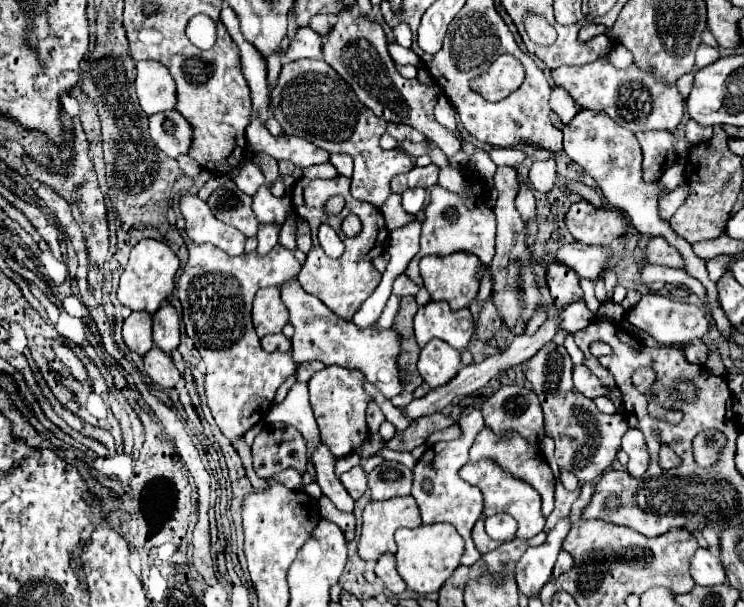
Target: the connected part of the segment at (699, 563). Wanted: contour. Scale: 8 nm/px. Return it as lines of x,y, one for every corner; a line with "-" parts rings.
698,548
696,554
690,560
690,576
700,586
714,586
722,584
726,580
726,572
718,560
708,548

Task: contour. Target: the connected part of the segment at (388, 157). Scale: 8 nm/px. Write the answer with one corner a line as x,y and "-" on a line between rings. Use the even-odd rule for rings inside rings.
296,60
282,66
278,86
270,94
274,118
280,120
286,134
304,138
326,152
342,152
354,158
352,196
380,208
390,196
390,180
396,174
410,172
414,162
404,150
382,150
380,136
386,132
382,122
366,108
354,90
324,60

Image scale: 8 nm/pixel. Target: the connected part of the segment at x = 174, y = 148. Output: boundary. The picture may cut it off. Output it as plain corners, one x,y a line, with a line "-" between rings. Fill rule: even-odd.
176,110
158,112
150,116
150,136
164,154
178,158
186,154
192,144
192,126

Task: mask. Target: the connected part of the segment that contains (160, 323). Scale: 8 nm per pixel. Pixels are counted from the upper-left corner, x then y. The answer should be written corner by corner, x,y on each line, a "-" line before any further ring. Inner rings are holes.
164,304
152,316
154,320
154,344
170,354
180,344
180,318
172,304

